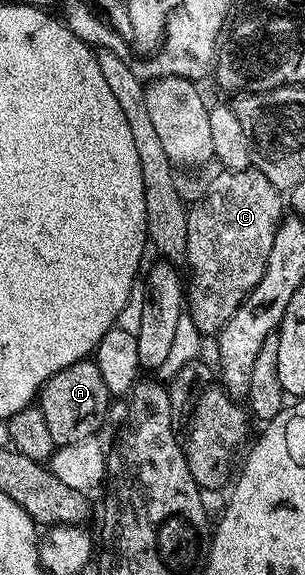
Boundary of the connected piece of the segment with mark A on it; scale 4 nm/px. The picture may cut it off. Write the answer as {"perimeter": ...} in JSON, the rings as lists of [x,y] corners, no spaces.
{"perimeter":[[[94,360],[68,364],[68,368],[56,372],[56,376],[47,380],[40,391],[40,408],[44,412],[48,432],[52,432],[55,447],[76,444],[76,440],[95,437],[102,421],[107,421],[111,402],[110,389],[104,384],[104,376],[100,376],[100,368]]]}

